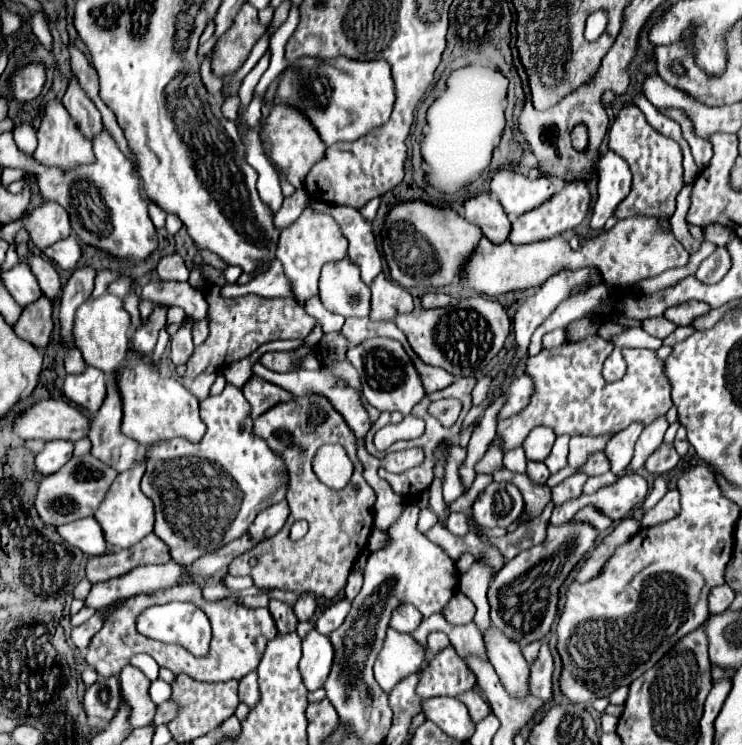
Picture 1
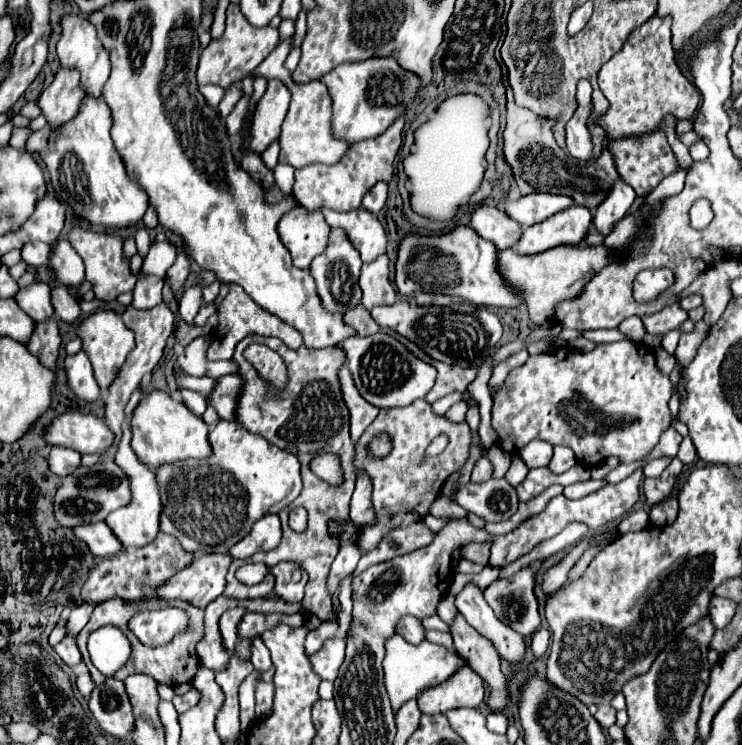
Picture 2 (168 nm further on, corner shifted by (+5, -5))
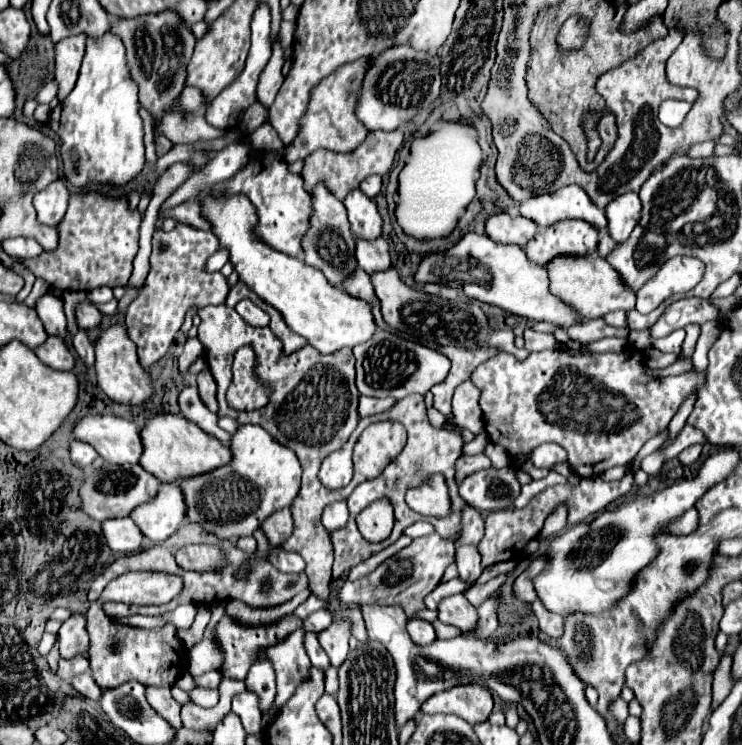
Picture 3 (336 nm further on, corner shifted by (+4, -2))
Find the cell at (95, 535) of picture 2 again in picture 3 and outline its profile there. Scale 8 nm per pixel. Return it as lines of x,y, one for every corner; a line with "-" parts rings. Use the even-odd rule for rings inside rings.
115,518
103,522
103,534
113,552
135,552
143,546
143,534
131,518

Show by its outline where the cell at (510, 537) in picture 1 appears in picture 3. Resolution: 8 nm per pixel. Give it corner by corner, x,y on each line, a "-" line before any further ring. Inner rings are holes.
467,505
467,508
462,510
461,520
461,538
457,538
455,546
461,546
461,544
479,544
479,540
484,535
484,519
480,512

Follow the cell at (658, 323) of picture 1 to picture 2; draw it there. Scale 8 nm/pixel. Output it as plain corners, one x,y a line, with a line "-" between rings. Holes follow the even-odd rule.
636,315
624,319
624,321
618,325
618,329
620,329
624,335
628,335
630,339
640,339
640,337
646,335
646,327
644,327
644,323
640,321
640,317
636,317

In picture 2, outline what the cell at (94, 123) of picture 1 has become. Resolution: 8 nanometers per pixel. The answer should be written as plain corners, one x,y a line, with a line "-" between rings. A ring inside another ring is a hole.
70,13
70,15
64,15
64,19
62,19
62,37
58,41
58,59
60,59
62,67
68,67
68,69
74,69
80,73
80,89
86,95
100,97
102,85
110,73
110,59
96,37
96,29
92,29
90,21
86,17
82,17
80,13

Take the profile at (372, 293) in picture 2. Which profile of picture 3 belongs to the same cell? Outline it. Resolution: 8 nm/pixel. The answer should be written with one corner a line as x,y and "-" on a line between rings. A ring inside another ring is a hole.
381,236
375,238
375,240
357,238
355,258
357,258
357,264
367,274
371,274
373,270
385,270
385,268
391,266
391,260
389,260
389,244

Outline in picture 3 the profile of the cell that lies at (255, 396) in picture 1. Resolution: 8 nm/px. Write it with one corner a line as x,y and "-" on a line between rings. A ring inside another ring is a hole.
203,370
199,376
197,376
197,388
199,388
199,396
201,396
201,402
211,410
211,412
217,412
217,384
211,376
209,370

